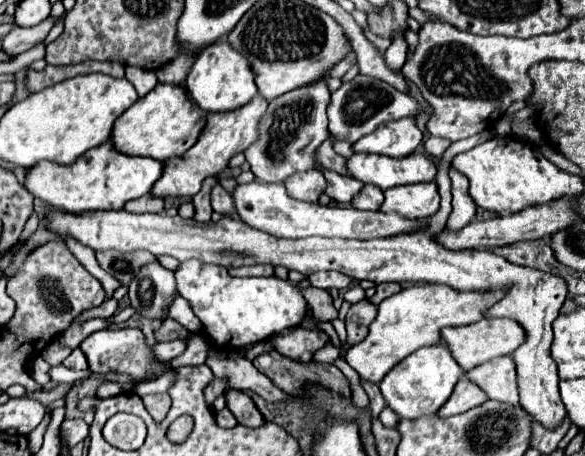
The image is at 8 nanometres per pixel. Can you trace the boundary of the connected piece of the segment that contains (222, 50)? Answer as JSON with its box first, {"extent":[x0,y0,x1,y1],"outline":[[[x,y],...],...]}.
{"extent":[187,42,257,112],"outline":[[[215,42],[197,56],[187,76],[187,90],[195,104],[205,112],[231,112],[257,96],[257,86],[249,62],[227,42]]]}

